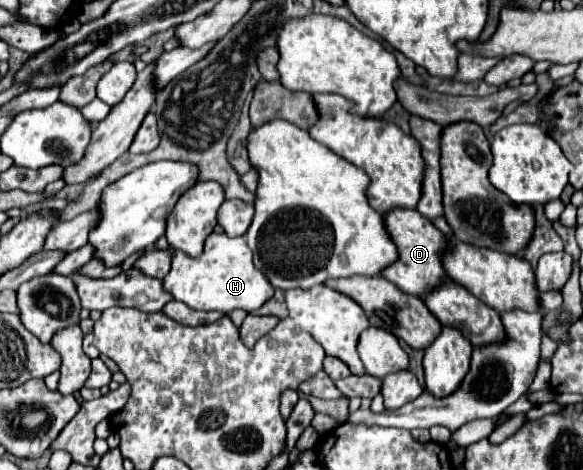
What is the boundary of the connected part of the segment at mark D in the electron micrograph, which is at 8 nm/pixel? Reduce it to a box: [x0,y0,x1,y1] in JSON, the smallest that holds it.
[381,209,449,297]

